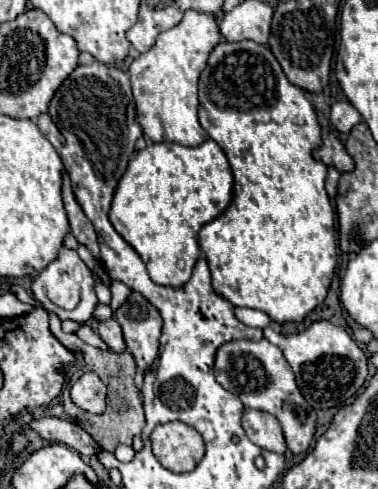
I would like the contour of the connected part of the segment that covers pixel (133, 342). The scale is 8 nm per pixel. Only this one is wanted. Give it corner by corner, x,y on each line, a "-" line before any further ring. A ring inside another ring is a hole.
133,291
115,311
115,319
123,329
127,351
135,357
137,369
149,369
157,357
161,337
161,315
157,309
139,291

